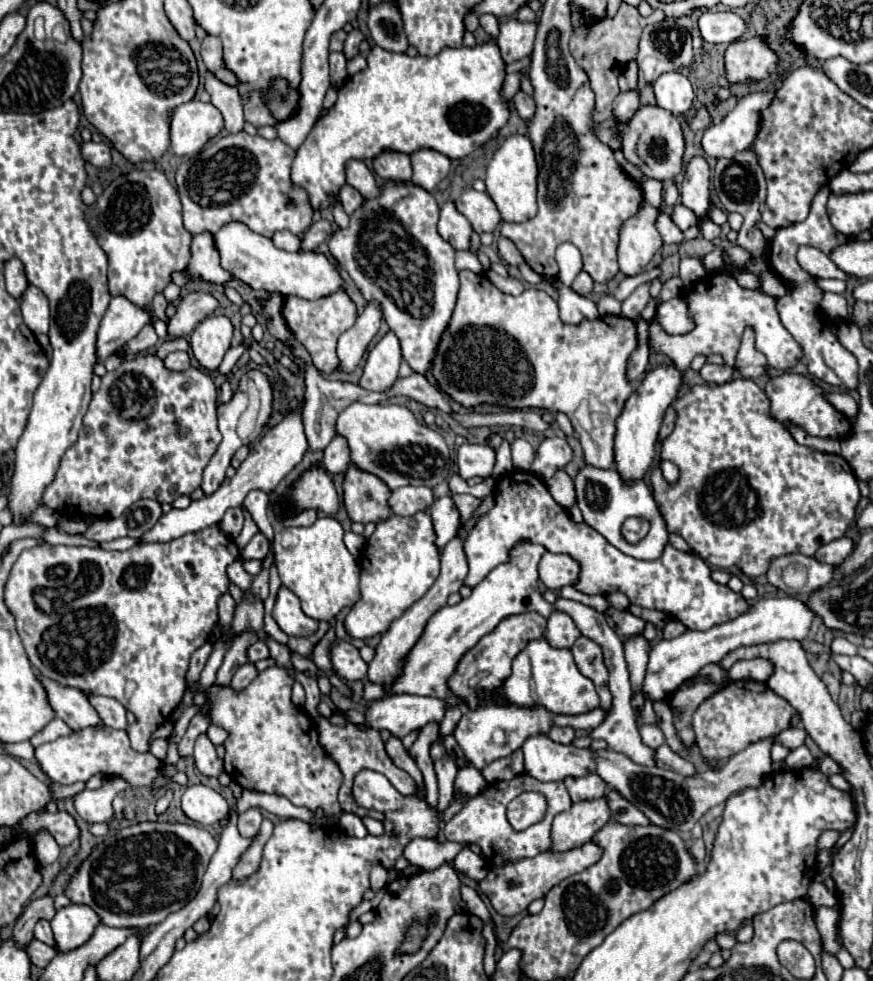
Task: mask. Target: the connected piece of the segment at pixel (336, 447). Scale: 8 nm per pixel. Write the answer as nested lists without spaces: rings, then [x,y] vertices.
[[[334,436],[334,440],[326,446],[322,464],[330,474],[346,472],[350,464],[350,448],[346,448],[346,440],[342,440],[342,436]]]

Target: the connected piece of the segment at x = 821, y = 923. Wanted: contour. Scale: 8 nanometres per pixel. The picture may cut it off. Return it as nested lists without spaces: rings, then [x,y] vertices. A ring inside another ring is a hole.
[[[820,906],[814,914],[816,928],[824,938],[824,950],[828,950],[830,954],[836,954],[840,948],[840,942],[836,940],[836,918],[838,918],[838,912],[826,906]]]

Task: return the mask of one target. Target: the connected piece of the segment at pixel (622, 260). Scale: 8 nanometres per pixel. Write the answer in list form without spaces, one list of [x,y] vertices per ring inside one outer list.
[[[642,202],[642,208],[626,220],[620,228],[618,242],[618,264],[626,276],[640,274],[646,264],[652,260],[656,250],[662,248],[662,236],[656,228],[658,208]]]

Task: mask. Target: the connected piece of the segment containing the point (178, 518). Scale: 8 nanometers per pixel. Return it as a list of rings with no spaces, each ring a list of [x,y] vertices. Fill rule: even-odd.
[[[304,400],[298,402],[298,406],[290,414],[286,414],[286,418],[282,422],[278,422],[274,428],[266,430],[266,436],[262,436],[262,440],[250,448],[248,458],[240,464],[234,478],[226,478],[214,494],[204,496],[200,500],[192,500],[192,504],[184,510],[172,508],[170,512],[164,512],[158,518],[158,522],[148,532],[144,532],[140,536],[140,542],[142,544],[166,542],[166,540],[174,540],[178,536],[184,536],[186,532],[198,532],[206,526],[218,524],[228,508],[242,506],[242,502],[250,490],[258,488],[264,492],[272,492],[278,486],[278,482],[302,460],[304,452],[308,450],[306,434],[302,432],[302,404],[304,404]]]

